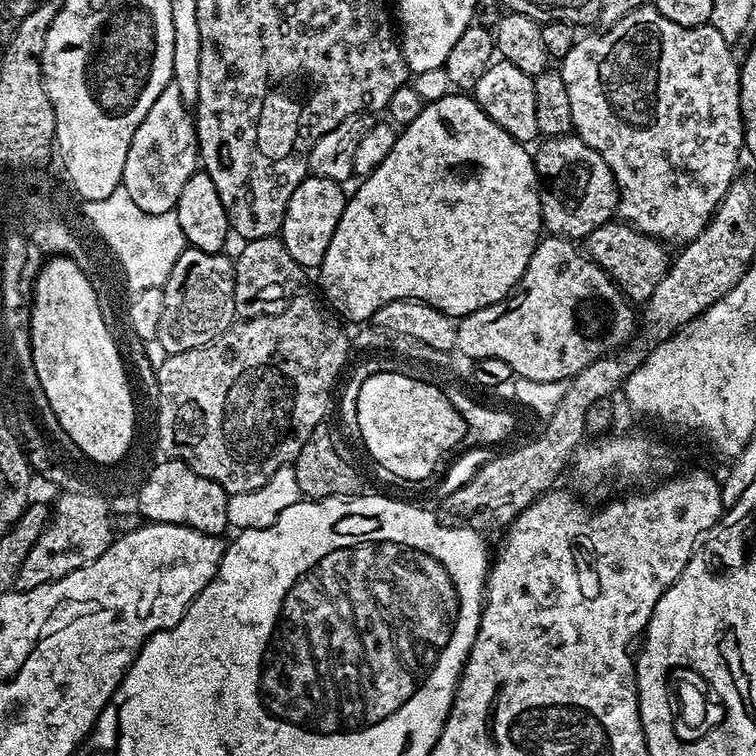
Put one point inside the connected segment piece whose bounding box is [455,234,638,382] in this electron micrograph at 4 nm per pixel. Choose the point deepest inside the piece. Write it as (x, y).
(565, 312)

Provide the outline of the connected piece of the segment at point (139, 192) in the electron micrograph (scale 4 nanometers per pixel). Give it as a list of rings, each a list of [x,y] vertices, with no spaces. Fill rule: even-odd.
[[[175,82],[168,84],[162,94],[158,94],[154,106],[146,110],[146,118],[134,130],[134,138],[130,138],[130,150],[126,150],[126,166],[124,167],[124,178],[122,186],[130,198],[134,198],[134,203],[141,210],[146,210],[146,214],[166,214],[173,211],[178,202],[178,194],[182,186],[198,170],[198,145],[196,143],[196,126],[193,113],[189,105],[184,103],[184,95]]]

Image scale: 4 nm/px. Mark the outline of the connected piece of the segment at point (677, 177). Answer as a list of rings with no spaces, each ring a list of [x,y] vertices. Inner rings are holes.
[[[652,6],[627,12],[617,24],[603,31],[601,36],[581,35],[570,54],[558,64],[562,82],[566,82],[566,91],[570,93],[572,127],[582,142],[590,140],[590,116],[606,120],[604,128],[608,128],[608,132],[612,128],[612,138],[616,130],[618,144],[595,146],[606,166],[610,166],[620,191],[616,207],[619,219],[665,245],[683,246],[702,234],[722,198],[726,198],[726,190],[730,190],[732,181],[738,176],[736,163],[740,160],[740,152],[742,156],[745,151],[738,56],[732,53],[733,45],[714,30],[711,22],[683,28],[678,22],[670,22],[670,18],[662,18]],[[624,70],[628,86],[622,92],[618,84],[622,84]],[[610,102],[612,110],[616,106],[616,116],[610,112]]]

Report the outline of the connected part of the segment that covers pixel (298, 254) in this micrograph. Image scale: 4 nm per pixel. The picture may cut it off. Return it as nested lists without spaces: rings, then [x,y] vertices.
[[[309,174],[294,190],[294,194],[290,194],[278,235],[286,250],[290,250],[290,258],[294,258],[294,262],[298,262],[305,270],[319,269],[322,258],[326,258],[330,238],[334,238],[334,230],[338,230],[338,218],[342,218],[346,199],[346,192],[342,189],[339,183],[330,178]]]

